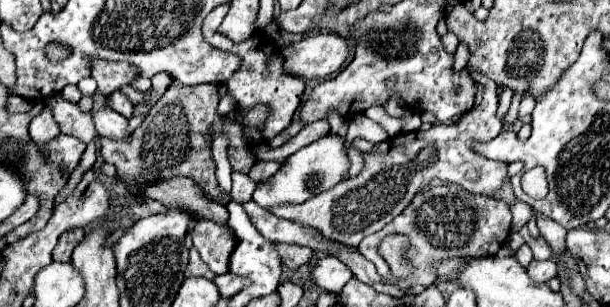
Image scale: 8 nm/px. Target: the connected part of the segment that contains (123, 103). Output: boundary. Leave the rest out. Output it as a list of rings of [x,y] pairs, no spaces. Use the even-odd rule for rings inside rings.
[[[121,92],[109,94],[109,96],[107,96],[107,106],[113,108],[115,112],[119,112],[119,114],[125,116],[125,118],[131,118],[131,116],[133,116],[133,104],[131,104],[131,102],[125,98],[125,94],[121,94]]]

